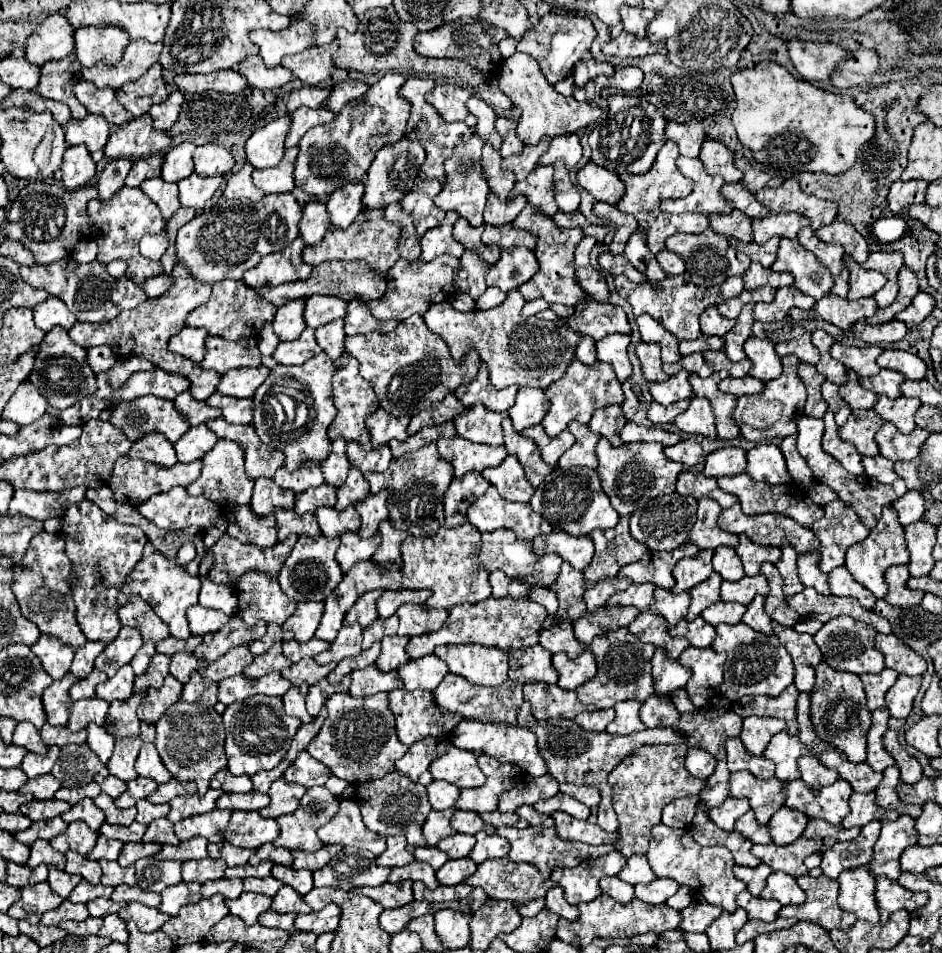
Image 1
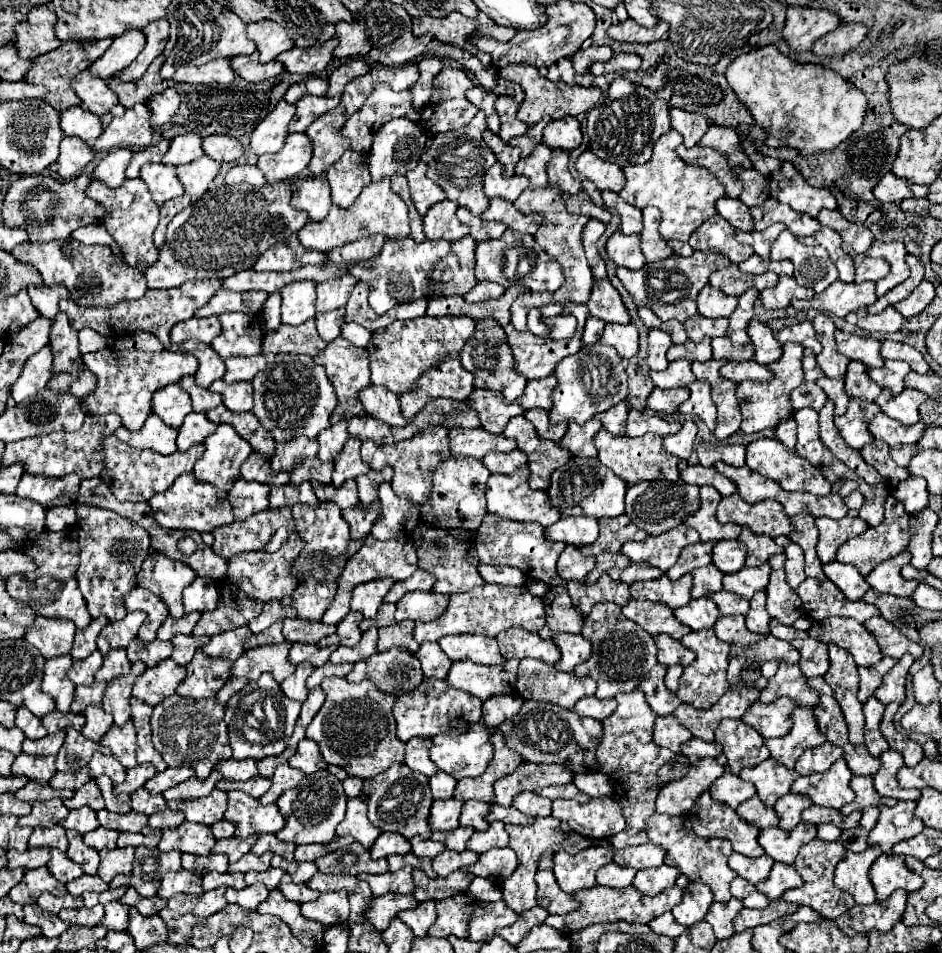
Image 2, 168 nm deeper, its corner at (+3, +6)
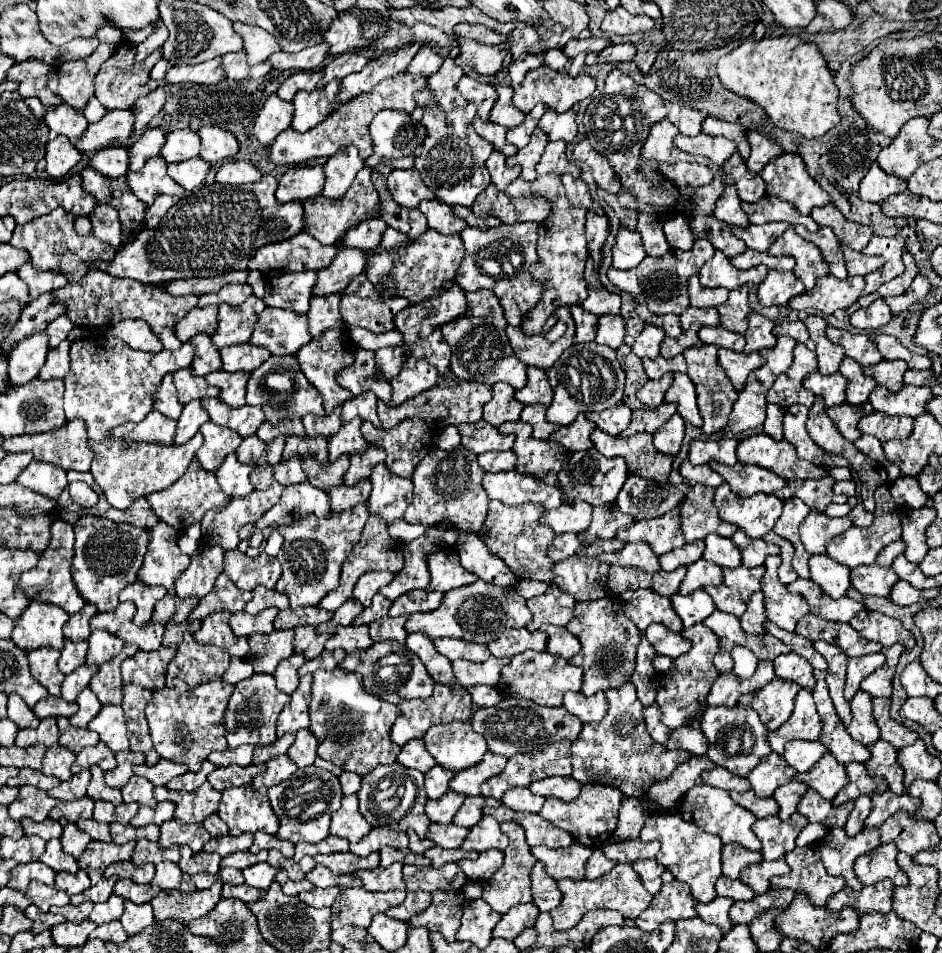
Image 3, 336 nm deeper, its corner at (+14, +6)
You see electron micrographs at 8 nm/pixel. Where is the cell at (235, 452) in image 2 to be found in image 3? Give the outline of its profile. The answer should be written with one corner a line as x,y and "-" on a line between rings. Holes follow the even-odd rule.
207,421
199,431
201,431
205,441
203,441
201,449
197,449
195,459
199,461
199,465
203,469
207,469
211,473
215,473
219,469
221,461
229,453
237,451
237,447
243,441
235,431
231,431
227,427
221,427
221,425
213,423
213,421

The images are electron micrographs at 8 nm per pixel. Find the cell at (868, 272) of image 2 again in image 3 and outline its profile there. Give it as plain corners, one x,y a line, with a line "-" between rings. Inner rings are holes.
841,245
841,251
845,255
845,265
847,265
847,271
851,277
855,277
855,275
865,277
883,265
883,257
867,257
863,253
849,249
847,245

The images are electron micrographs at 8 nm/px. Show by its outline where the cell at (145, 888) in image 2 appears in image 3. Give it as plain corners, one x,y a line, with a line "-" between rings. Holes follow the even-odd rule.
143,865
143,867
137,867
135,873
133,873
133,881
135,881
135,883
151,883
153,873
155,873
155,865

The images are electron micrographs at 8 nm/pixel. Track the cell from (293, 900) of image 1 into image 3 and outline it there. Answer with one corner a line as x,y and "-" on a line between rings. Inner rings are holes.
279,871
275,879
279,881
281,889
283,889
287,895
299,895
301,891
313,891
313,889
315,889
315,885
309,883
309,881
305,881
305,879
303,879
303,881
291,881
285,871

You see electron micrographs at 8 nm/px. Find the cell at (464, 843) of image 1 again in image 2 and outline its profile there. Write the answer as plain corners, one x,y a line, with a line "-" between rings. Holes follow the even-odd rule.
458,827
454,831
446,833
446,847
454,849
454,851
464,851
466,849
466,841
470,839
470,835
474,833
472,827

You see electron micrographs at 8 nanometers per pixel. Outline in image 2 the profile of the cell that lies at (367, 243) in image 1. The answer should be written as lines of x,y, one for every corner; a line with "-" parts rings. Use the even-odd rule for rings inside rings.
382,179
378,183
368,185
368,189
364,189
364,193
360,193
360,197
356,199
356,205
352,205
352,209
338,209
336,205
332,205
328,217
324,217
322,221
308,221
298,231
298,239
308,249
332,251
334,247
346,245
350,241
356,241
374,233
384,233
386,237
406,237
410,233
408,207
390,189
390,179

